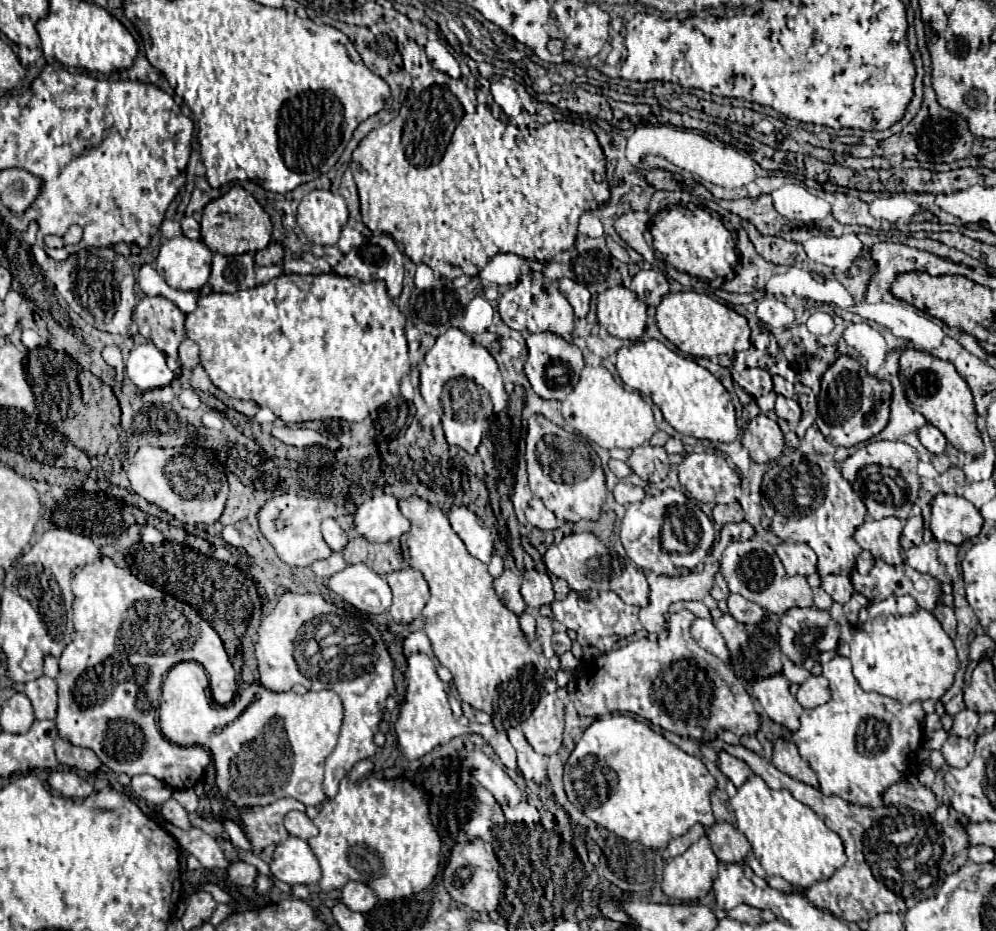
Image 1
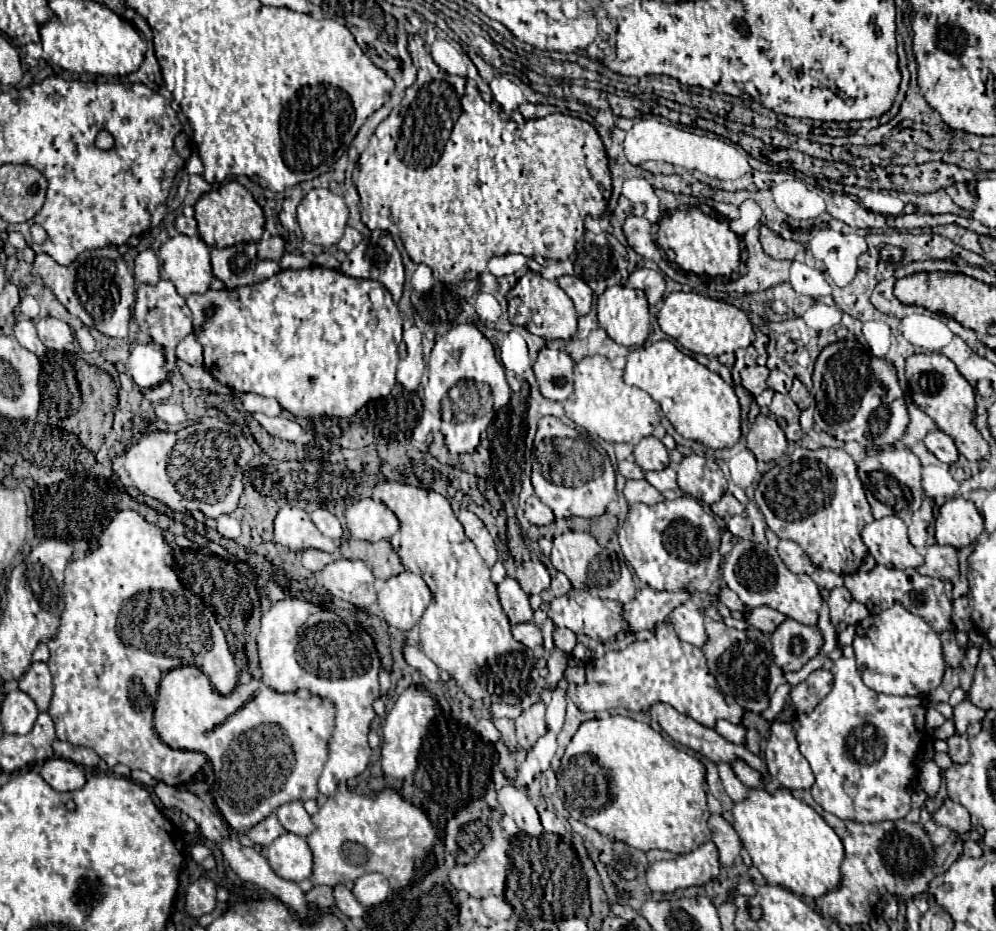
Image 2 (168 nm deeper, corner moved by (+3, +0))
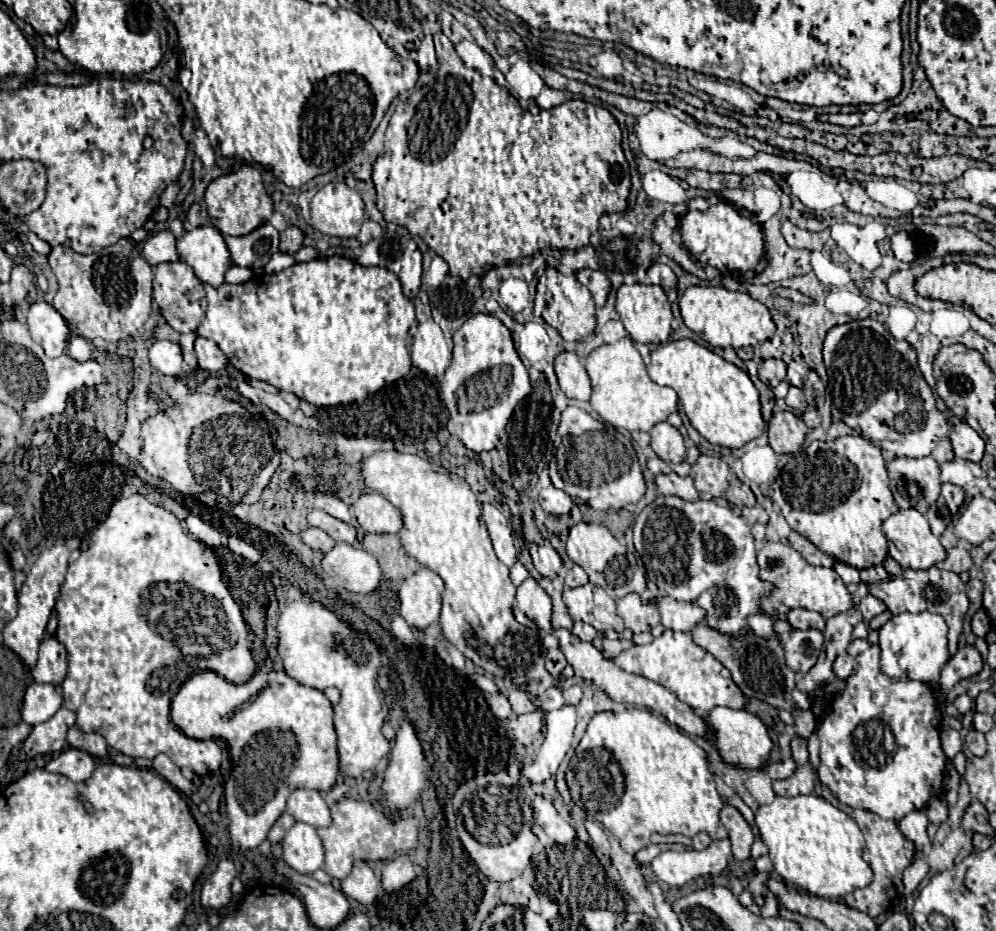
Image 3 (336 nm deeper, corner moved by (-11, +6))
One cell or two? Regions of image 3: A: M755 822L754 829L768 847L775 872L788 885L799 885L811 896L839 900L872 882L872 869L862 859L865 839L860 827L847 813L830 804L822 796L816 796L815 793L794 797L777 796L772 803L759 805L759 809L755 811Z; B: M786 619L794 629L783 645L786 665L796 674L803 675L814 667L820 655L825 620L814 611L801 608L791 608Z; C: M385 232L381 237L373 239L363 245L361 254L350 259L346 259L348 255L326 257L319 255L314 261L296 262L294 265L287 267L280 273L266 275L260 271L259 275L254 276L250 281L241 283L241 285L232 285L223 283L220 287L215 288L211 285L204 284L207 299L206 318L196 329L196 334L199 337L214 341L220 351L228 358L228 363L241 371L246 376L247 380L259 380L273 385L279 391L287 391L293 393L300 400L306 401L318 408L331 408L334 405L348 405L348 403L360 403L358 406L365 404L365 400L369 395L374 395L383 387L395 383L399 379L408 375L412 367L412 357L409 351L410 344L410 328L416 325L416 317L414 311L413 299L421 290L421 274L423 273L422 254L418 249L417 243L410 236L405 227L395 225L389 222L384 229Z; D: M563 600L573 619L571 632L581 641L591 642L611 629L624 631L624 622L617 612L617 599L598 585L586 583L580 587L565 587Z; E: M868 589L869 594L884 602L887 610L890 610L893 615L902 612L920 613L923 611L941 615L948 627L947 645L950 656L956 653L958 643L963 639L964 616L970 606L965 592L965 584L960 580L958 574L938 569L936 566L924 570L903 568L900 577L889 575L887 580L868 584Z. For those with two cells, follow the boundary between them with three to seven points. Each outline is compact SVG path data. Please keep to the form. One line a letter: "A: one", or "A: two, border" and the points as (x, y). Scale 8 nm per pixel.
A: one
B: two, border (794, 629), (812, 627), (822, 631)
C: two, border (355, 257), (365, 266), (383, 266), (391, 270), (397, 276), (401, 290), (412, 300)
D: two, border (573, 620), (578, 619), (587, 622), (598, 634)
E: one

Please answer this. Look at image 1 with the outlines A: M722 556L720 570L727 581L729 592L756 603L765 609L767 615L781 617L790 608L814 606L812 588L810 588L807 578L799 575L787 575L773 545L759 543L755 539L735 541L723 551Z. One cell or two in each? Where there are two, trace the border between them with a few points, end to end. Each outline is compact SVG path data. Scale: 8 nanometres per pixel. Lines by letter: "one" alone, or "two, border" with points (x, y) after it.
A: one

